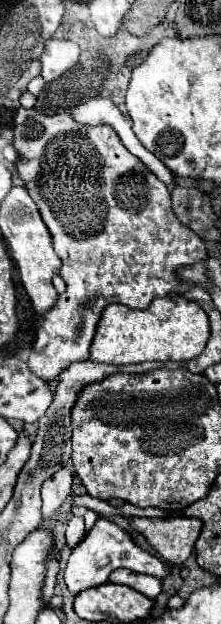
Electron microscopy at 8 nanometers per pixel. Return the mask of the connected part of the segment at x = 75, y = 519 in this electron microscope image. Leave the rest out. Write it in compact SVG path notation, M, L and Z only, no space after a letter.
M70 516L68 520L68 528L66 528L66 544L68 548L72 550L86 534L86 528L84 528L84 518L82 516Z

